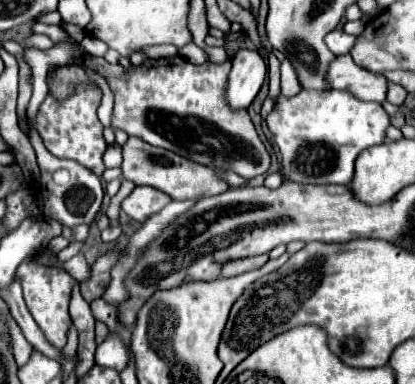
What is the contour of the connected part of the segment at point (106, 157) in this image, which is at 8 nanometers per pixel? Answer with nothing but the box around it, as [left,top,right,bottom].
[103,143,121,167]

